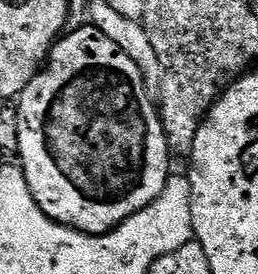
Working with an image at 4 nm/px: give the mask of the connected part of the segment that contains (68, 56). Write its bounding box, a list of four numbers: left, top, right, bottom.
[16,25,172,235]

